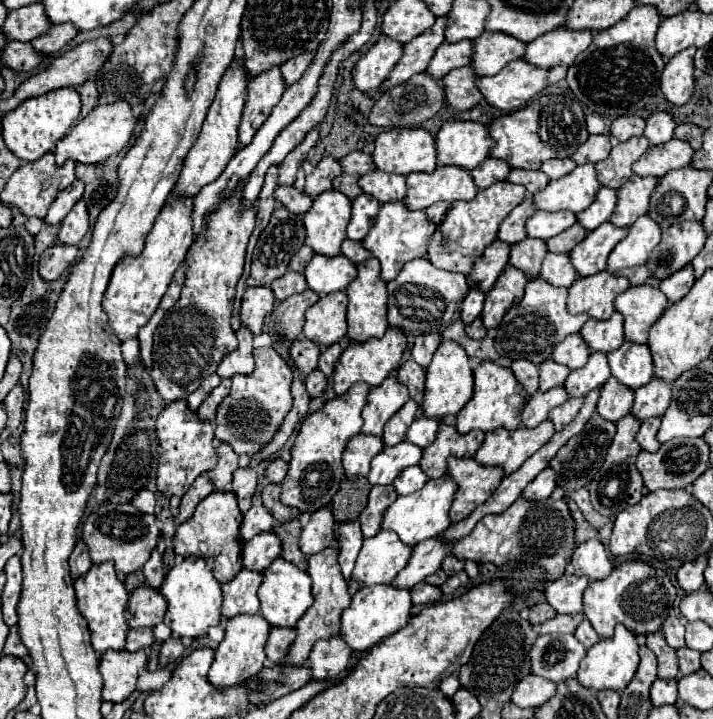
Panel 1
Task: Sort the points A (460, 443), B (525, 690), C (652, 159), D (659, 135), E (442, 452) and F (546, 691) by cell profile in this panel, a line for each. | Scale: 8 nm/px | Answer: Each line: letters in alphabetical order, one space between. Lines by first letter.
A E
B F
C
D

